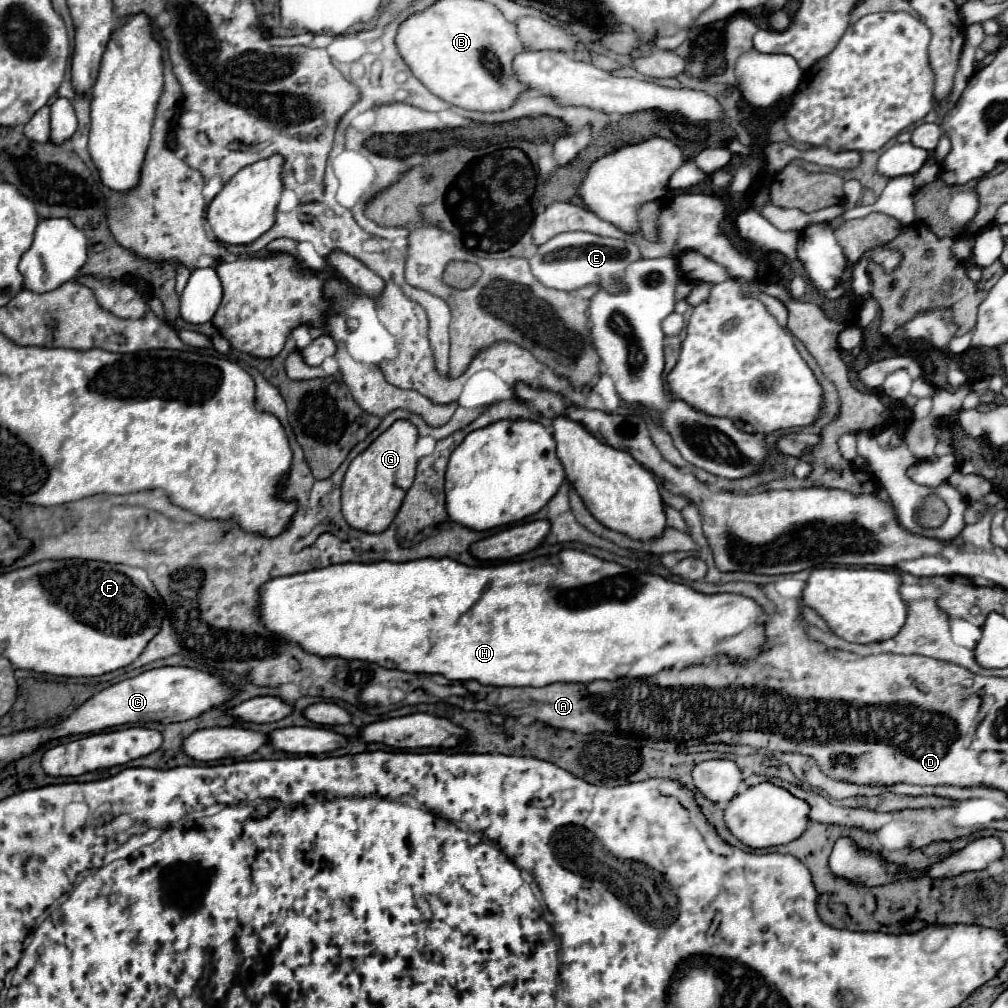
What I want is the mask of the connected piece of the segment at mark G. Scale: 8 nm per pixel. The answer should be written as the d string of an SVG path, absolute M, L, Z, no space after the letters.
M398 419L350 463L342 483L342 513L348 525L366 533L382 533L394 521L416 475L416 441L418 429L410 421Z

